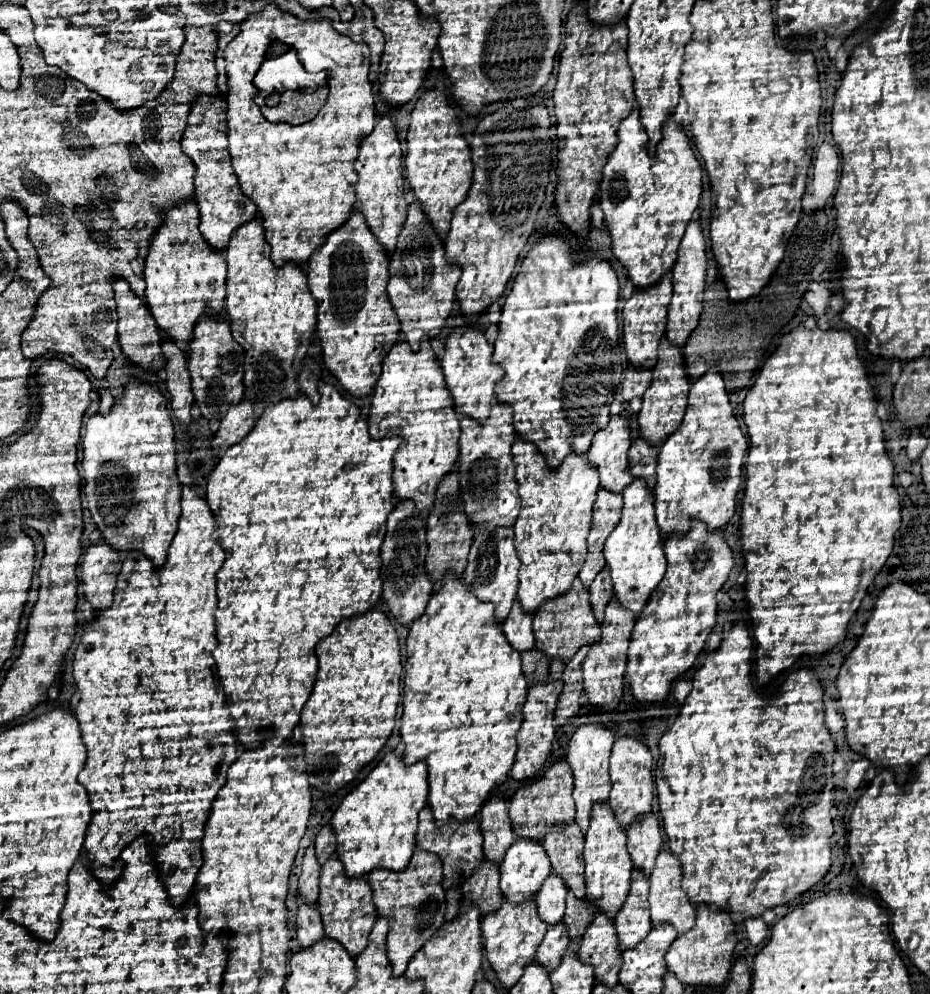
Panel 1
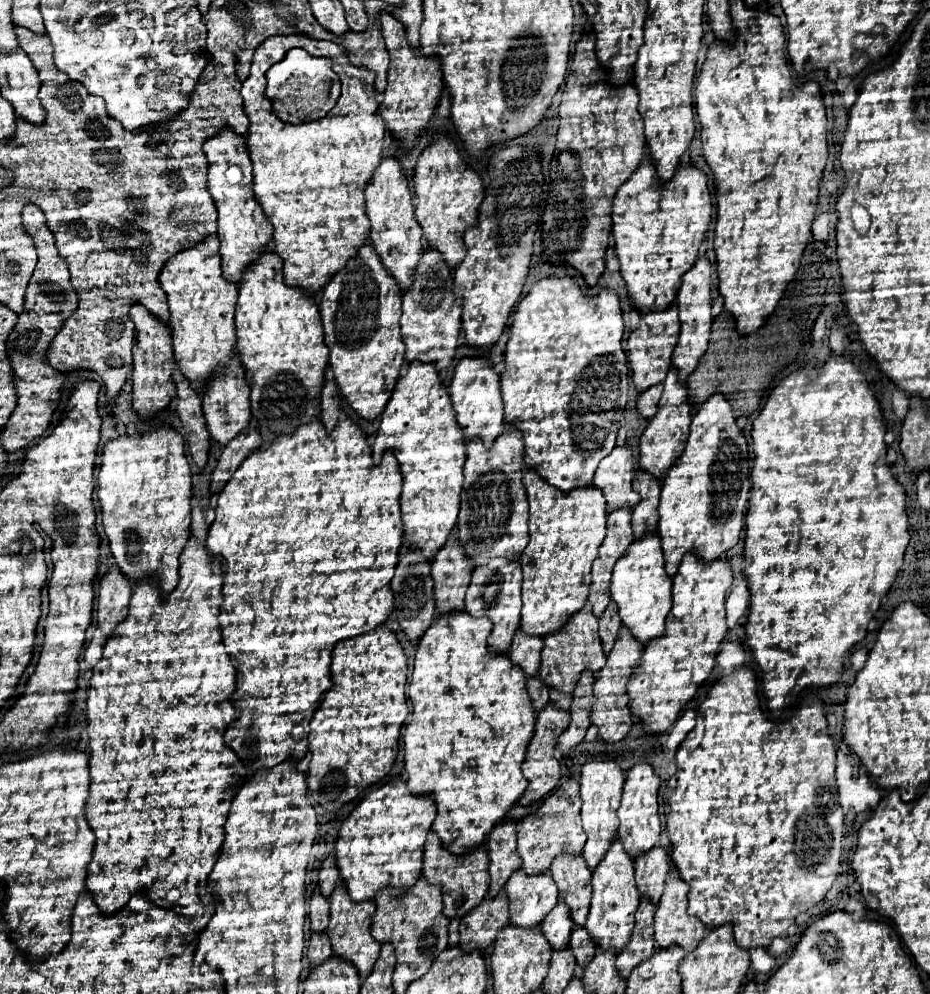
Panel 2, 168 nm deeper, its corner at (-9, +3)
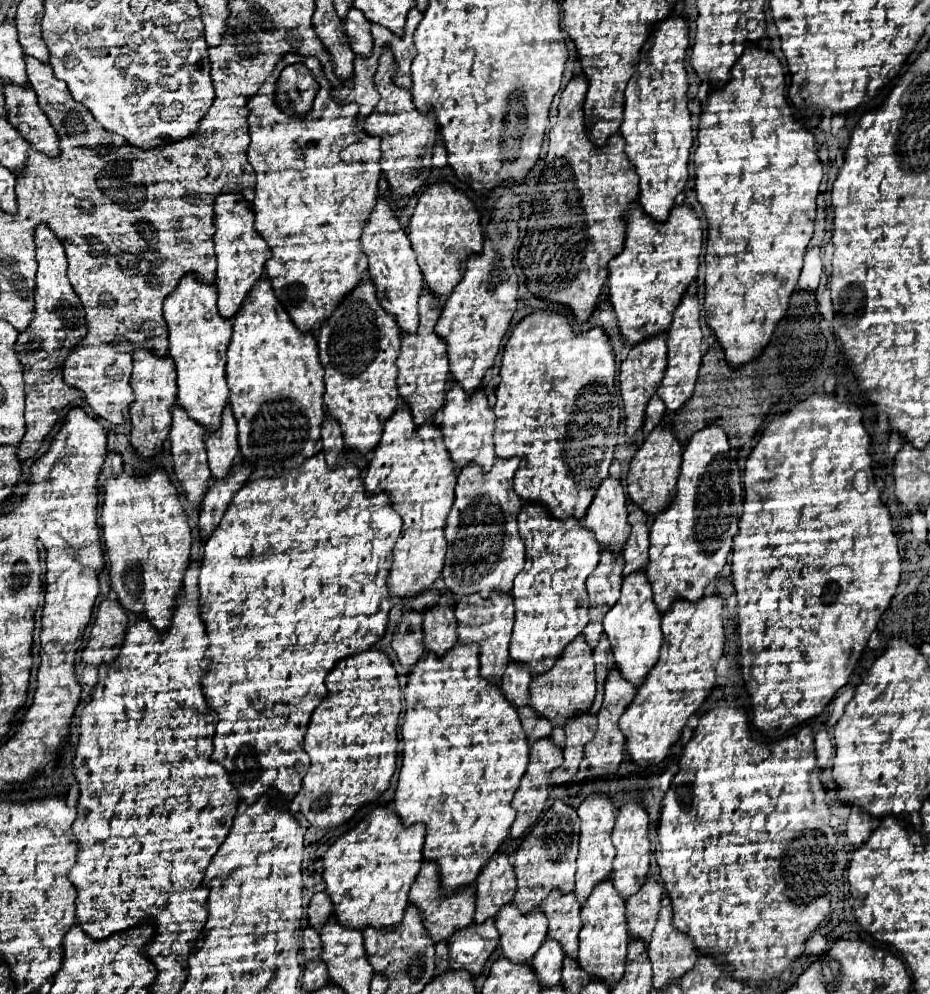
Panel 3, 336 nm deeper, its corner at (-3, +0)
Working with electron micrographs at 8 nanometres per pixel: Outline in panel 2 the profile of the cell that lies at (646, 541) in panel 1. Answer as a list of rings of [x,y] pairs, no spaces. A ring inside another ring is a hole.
[[[646,531],[640,539],[634,539],[628,551],[616,561],[612,571],[612,601],[618,605],[622,625],[626,625],[640,643],[648,643],[654,635],[662,635],[664,619],[672,603],[672,577],[666,573],[662,539],[656,531]]]

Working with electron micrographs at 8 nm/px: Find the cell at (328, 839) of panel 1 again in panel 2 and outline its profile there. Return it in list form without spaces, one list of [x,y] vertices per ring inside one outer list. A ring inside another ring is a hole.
[[[332,853],[332,855],[328,855],[328,857],[324,859],[322,869],[320,869],[320,873],[318,873],[318,885],[320,885],[320,889],[322,889],[322,893],[324,893],[326,897],[330,897],[330,893],[332,893],[332,889],[336,887],[338,879],[340,879],[340,873],[338,873],[338,869],[336,869],[336,857],[334,857],[334,853]]]

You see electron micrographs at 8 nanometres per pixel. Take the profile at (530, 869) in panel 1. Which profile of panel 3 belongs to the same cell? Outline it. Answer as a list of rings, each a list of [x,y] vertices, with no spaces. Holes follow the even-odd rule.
[[[514,904],[504,906],[496,918],[502,956],[514,964],[528,964],[546,940],[546,926],[540,908],[532,910],[532,914],[520,914]]]

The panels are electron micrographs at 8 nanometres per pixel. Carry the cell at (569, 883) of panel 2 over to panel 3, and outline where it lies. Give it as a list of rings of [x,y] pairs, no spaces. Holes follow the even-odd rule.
[[[550,894],[542,912],[548,918],[548,938],[562,946],[562,952],[570,958],[578,958],[578,932],[580,932],[580,904],[574,894]]]

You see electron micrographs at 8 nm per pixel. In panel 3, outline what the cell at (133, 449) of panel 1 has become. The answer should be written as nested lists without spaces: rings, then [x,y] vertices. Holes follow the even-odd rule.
[[[156,470],[146,478],[136,478],[124,472],[122,476],[108,478],[102,504],[102,532],[110,560],[110,584],[118,596],[120,606],[124,606],[126,612],[136,614],[138,618],[148,620],[156,630],[168,630],[174,616],[176,598],[184,586],[184,572],[190,564],[192,544],[188,518],[180,506],[176,488],[168,480],[168,474],[164,470]]]

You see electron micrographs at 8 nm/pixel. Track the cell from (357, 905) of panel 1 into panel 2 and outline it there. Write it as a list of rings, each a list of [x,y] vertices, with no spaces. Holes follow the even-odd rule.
[[[344,883],[338,885],[330,895],[330,925],[326,929],[326,935],[330,937],[334,955],[352,961],[358,967],[360,975],[366,975],[372,971],[374,959],[378,959],[378,951],[380,951],[380,943],[372,937],[374,913],[376,913],[374,901],[362,901],[362,903],[350,901],[350,895]]]

